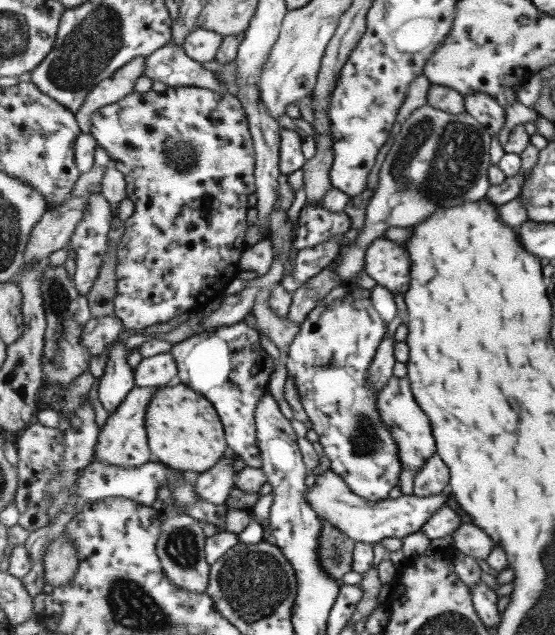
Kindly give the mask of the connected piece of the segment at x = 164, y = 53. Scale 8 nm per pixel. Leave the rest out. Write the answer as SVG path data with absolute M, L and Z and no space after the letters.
M173 40L147 57L144 74L155 82L166 83L169 88L199 86L217 93L227 93L216 71L209 71L201 62L191 59L185 48Z

